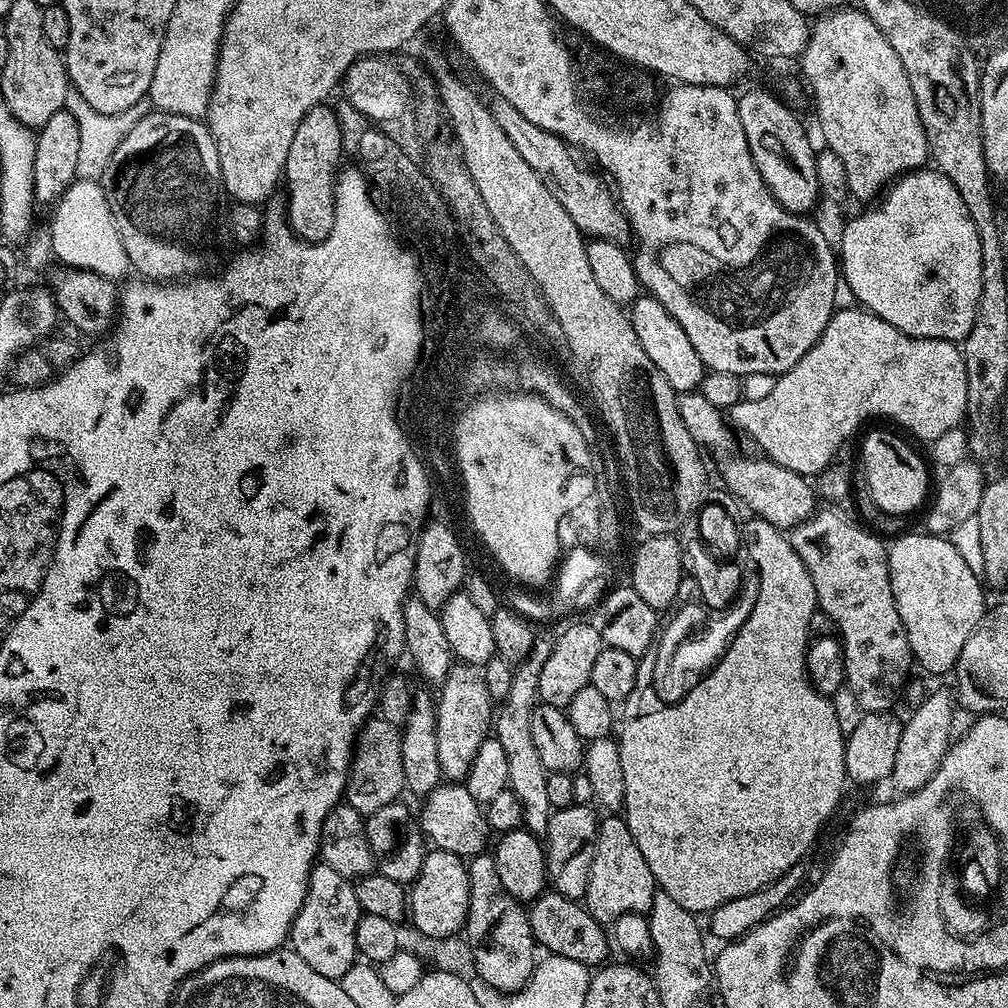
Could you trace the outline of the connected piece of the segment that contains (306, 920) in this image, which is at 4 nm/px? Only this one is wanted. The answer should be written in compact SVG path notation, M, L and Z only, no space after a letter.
M322 862L313 864L308 876L308 893L292 923L291 951L296 952L306 966L322 974L322 978L339 982L358 962L354 930L358 930L361 915L356 884L342 878L331 866Z

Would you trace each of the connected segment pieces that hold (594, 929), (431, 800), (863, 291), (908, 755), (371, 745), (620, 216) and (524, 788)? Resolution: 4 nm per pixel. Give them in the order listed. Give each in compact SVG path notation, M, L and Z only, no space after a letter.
M548 890L537 900L531 901L527 914L532 936L545 953L571 958L573 962L582 962L589 966L603 965L609 959L609 933L605 925L590 915L583 903L567 900L562 894Z
M444 782L436 787L429 796L425 797L418 808L418 823L423 832L425 841L433 849L450 854L458 854L465 858L479 856L485 851L490 837L488 819L484 816L484 808L470 794L467 786L460 782Z
M917 170L909 172L897 179L883 193L882 199L869 212L856 216L844 228L844 233L838 240L838 264L842 269L843 279L848 280L848 288L857 305L863 306L873 312L878 318L890 322L898 330L902 330L908 336L919 336L921 340L950 340L953 342L963 341L970 334L971 326L974 325L975 308L978 306L979 294L982 292L982 246L978 236L978 230L966 210L966 202L962 202L962 194L954 190L954 182L946 178L939 170Z
M951 687L936 688L927 693L919 704L915 705L912 720L905 719L898 738L898 755L894 757L894 770L890 777L900 794L917 792L922 785L930 782L939 770L950 745L953 743L952 715L958 712L958 705Z
M372 718L361 728L356 738L352 754L352 767L348 769L348 786L346 789L346 802L354 810L358 810L363 817L374 814L374 810L382 810L382 806L390 806L401 799L405 791L402 768L402 742L401 729L395 724L379 718Z
M497 99L495 103L491 105L491 110L496 115L498 126L502 126L502 130L506 130L506 138L514 142L514 150L518 150L518 154L522 154L522 158L526 158L526 162L530 162L530 166L544 179L550 194L554 194L554 198L562 202L562 210L570 214L574 226L578 226L585 237L614 240L618 244L627 245L630 240L630 225L609 181L595 167L587 168L583 164L585 161L581 153L558 138L558 134L550 134L550 130L534 126L534 122L529 122L523 114L518 114L518 110L510 106L510 102Z
M544 634L537 635L524 663L515 667L513 682L510 683L510 692L499 705L494 716L494 738L498 742L502 742L502 747L506 749L506 762L510 765L508 786L522 806L523 827L537 834L547 833L548 823L554 810L550 806L550 798L546 794L549 772L542 766L542 758L538 758L534 738L530 735L530 718L540 695L538 678L542 674L542 666L546 666L546 658L550 658L552 645L553 641L547 640Z

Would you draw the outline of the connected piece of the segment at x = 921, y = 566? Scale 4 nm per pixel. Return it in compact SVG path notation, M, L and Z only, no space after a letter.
M924 530L910 532L895 537L888 548L890 586L898 606L898 618L902 618L908 635L913 661L940 676L955 669L966 638L970 638L984 617L986 588L978 573L966 566L962 554L954 550L951 539Z

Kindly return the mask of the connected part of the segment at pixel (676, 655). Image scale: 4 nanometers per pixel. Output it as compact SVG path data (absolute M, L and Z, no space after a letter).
M748 577L741 585L735 604L716 618L706 618L705 607L696 602L683 603L680 609L661 631L656 644L656 656L652 666L650 687L658 695L661 705L677 704L715 667L732 637L753 612L760 582L757 577Z

